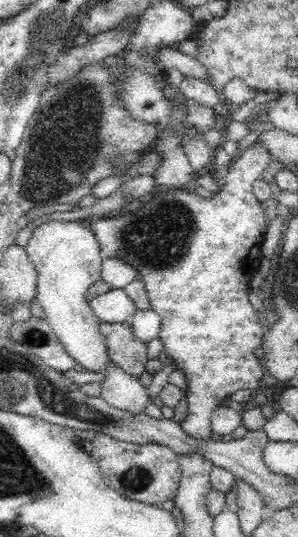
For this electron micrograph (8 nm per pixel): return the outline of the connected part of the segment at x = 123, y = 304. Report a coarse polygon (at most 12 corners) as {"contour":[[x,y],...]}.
{"contour":[[123,289],[88,303],[98,323],[129,322],[135,304]]}

